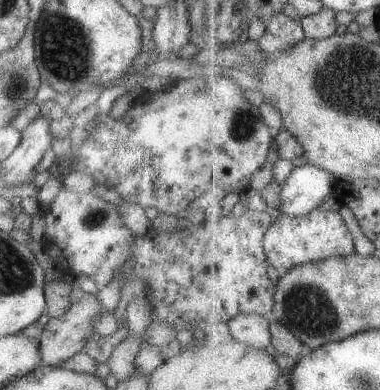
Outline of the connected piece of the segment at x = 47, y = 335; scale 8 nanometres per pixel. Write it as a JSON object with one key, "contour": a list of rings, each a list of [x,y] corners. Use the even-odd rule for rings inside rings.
{"contour":[[[79,293],[80,299],[77,303],[70,304],[68,311],[60,317],[49,318],[42,328],[38,344],[41,362],[46,366],[56,367],[72,357],[76,352],[82,351],[86,339],[94,333],[92,318],[104,311],[96,299],[95,294]]]}

